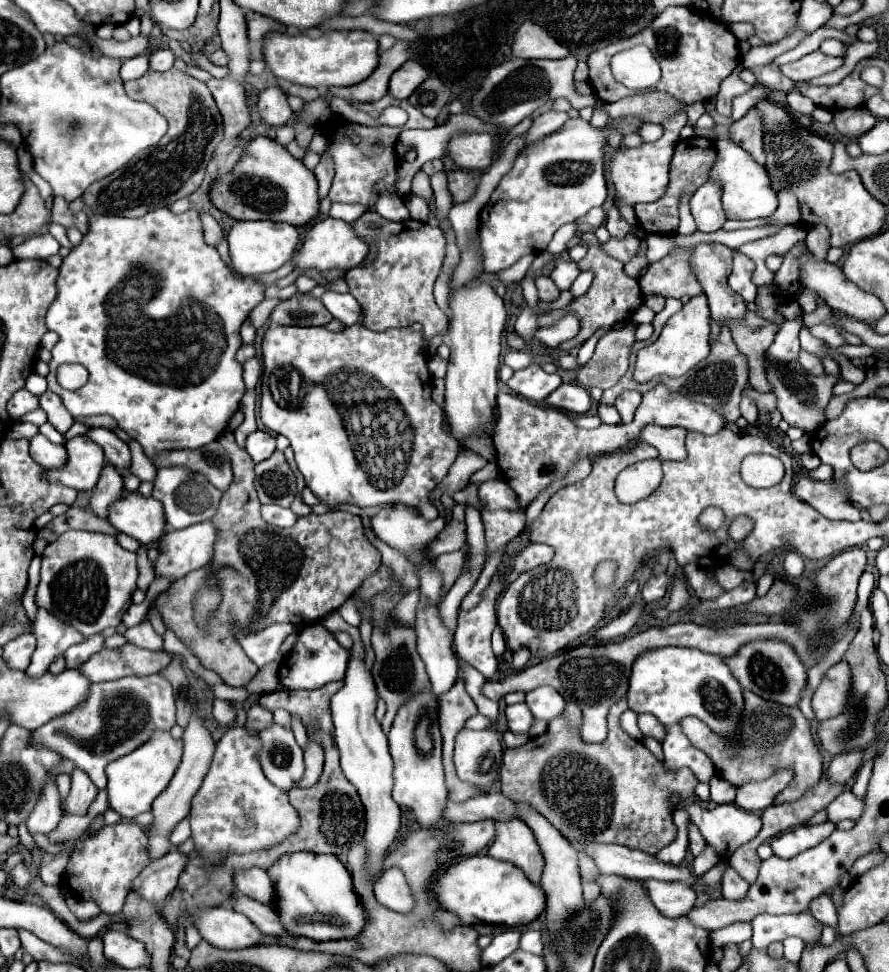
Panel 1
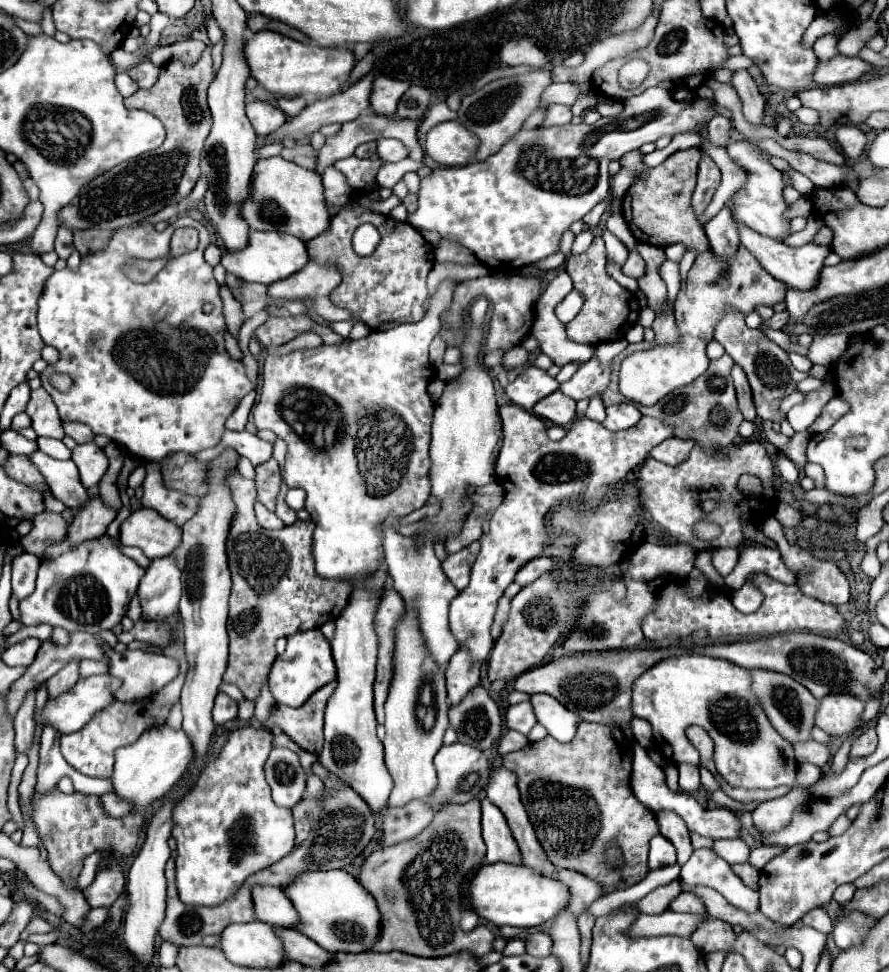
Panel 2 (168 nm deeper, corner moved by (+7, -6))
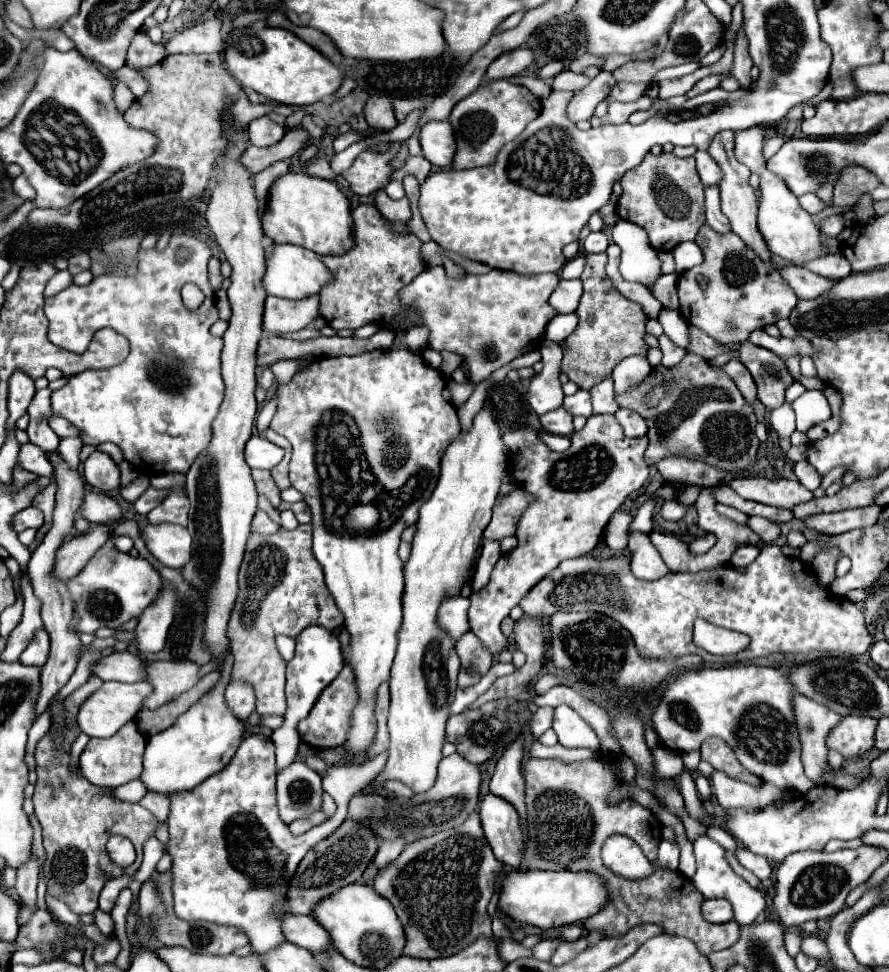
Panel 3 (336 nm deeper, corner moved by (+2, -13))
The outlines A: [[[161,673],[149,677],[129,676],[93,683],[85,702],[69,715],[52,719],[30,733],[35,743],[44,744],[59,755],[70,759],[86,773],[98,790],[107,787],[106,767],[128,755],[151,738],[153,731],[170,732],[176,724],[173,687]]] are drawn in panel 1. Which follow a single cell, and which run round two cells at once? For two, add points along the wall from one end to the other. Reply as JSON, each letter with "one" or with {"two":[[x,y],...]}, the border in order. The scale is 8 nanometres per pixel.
{"A":"one"}

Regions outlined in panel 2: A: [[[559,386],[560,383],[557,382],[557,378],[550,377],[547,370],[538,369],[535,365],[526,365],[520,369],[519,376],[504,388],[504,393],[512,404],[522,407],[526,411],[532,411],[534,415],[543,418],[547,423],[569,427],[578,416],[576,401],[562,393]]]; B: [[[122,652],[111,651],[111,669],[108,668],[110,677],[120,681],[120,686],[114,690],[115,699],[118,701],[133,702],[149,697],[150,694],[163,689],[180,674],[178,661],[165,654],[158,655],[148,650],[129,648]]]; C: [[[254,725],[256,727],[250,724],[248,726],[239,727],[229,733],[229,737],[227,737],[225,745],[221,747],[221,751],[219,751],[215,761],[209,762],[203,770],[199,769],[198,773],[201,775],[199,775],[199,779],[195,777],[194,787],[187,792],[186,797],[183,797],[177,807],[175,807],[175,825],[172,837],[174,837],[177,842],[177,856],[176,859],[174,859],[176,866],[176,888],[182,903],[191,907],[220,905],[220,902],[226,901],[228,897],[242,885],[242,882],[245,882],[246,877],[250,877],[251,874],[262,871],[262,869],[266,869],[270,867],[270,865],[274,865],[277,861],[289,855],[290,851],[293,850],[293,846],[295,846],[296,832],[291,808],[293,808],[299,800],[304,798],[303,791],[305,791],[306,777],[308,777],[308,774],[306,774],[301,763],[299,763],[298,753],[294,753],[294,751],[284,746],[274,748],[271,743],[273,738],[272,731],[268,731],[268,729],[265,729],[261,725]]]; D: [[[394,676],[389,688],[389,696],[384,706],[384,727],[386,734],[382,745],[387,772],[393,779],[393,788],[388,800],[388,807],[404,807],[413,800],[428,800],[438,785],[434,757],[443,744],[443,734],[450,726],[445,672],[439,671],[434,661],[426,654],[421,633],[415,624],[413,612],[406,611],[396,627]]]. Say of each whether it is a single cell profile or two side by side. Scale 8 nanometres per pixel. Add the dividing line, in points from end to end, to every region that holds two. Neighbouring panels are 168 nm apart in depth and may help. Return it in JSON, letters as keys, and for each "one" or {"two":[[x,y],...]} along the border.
{"A":{"two":[[558,390],[554,390],[541,398],[532,407],[532,410]]},"B":"one","C":{"two":[[274,748],[265,759],[263,774],[272,800],[279,806],[285,806],[290,809]]},"D":"one"}

